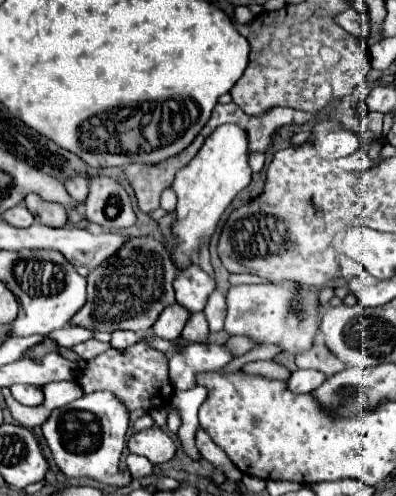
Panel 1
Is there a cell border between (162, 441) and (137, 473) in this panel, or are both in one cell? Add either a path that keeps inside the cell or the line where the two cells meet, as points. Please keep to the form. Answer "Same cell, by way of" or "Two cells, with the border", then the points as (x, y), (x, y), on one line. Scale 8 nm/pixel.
Two cells, with the border (130, 453), (146, 457), (146, 459), (148, 461), (151, 461), (155, 466)

